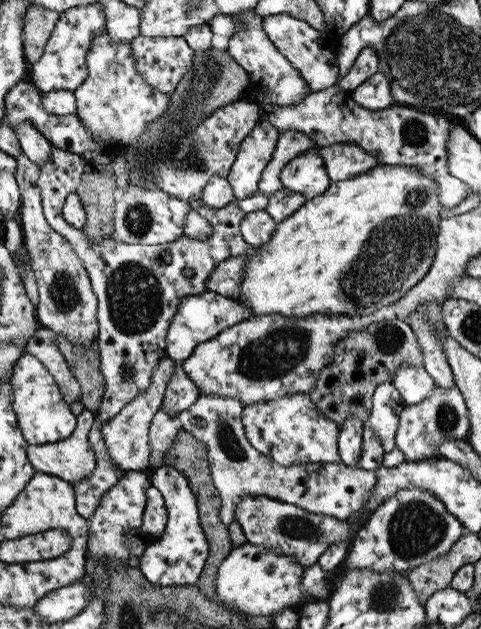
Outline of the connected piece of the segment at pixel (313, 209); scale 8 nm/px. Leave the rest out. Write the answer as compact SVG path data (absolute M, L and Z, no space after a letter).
M382 164L374 166L365 174L344 181L332 181L329 189L323 194L306 200L305 205L289 218L277 223L270 242L261 245L257 251L254 250L254 254L249 259L249 265L245 266L245 277L241 283L241 298L238 301L246 306L252 315L280 314L286 317L302 317L312 314L373 314L384 306L400 301L410 289L421 283L422 279L428 275L428 267L433 265L434 251L437 251L436 235L438 235L438 223L441 223L440 209L442 206L440 188L436 180L422 175L414 166Z

